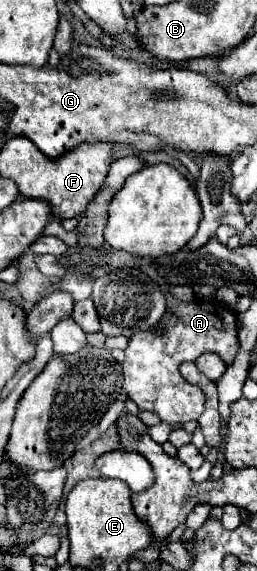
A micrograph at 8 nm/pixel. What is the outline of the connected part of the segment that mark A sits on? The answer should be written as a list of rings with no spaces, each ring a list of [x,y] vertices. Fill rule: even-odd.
[[[168,285],[161,286],[161,291],[167,297],[167,313],[159,321],[165,333],[157,335],[157,327],[151,327],[149,331],[139,331],[129,339],[123,361],[123,387],[141,411],[151,411],[169,425],[181,425],[199,419],[203,413],[205,395],[199,387],[181,377],[179,365],[185,361],[195,361],[203,353],[217,353],[231,365],[239,351],[237,315],[219,301],[213,303],[195,299],[193,303],[181,303],[169,293]]]

